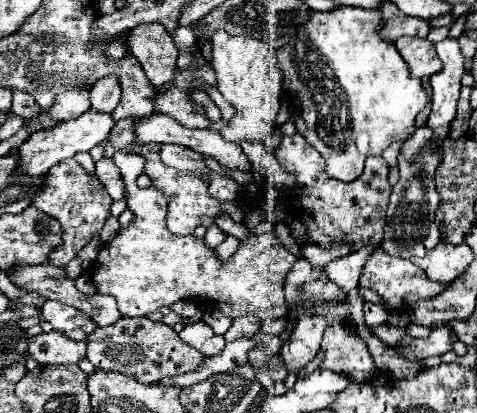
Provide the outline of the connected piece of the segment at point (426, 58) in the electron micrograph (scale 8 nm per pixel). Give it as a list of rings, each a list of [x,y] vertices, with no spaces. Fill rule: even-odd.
[[[400,37],[396,41],[396,47],[408,63],[412,77],[430,77],[440,71],[434,43],[420,37]]]

